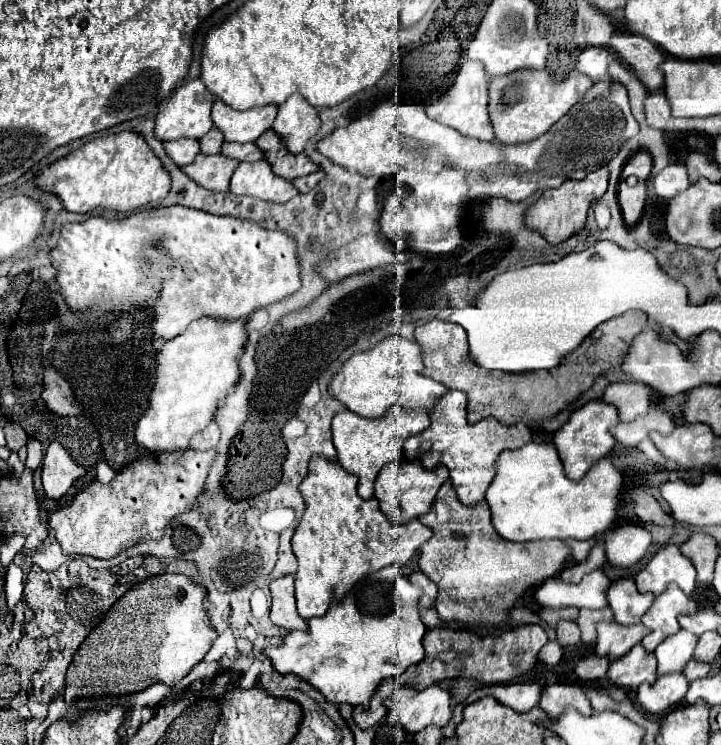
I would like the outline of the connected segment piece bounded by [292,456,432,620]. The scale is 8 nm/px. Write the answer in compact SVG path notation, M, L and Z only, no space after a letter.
M314 456L298 490L304 498L304 514L292 536L298 558L296 604L302 618L322 616L330 604L346 594L360 578L388 564L406 564L414 552L428 542L432 530L418 520L406 524L390 522L378 508L378 500L364 500L356 492L358 478L350 476L336 460Z

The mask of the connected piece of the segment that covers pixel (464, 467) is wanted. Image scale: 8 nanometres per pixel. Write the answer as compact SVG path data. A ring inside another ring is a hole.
M450 390L446 398L438 400L434 410L432 410L432 424L408 438L404 442L404 456L408 460L420 460L422 466L426 468L436 468L436 466L446 466L450 470L450 480L452 486L458 494L458 500L474 506L476 502L484 500L486 488L490 486L494 478L494 462L500 452L504 450L514 450L524 446L530 440L530 430L526 424L514 424L514 426L504 426L496 418L484 418L476 424L468 424L466 420L466 396L458 390Z

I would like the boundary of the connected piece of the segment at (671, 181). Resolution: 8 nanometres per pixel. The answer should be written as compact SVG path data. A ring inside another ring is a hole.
M668 164L652 178L652 186L660 198L666 198L666 200L674 198L674 194L680 194L682 190L686 190L690 186L686 166L684 164Z

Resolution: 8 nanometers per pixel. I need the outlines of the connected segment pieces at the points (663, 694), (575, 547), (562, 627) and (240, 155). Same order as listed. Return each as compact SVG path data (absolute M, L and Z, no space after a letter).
M682 672L662 674L656 682L638 686L638 702L652 714L666 714L674 706L682 704L688 690L688 680Z
M592 538L586 540L586 542L580 542L580 540L568 540L568 546L570 546L570 552L572 552L572 558L574 558L576 562L582 562L594 544L596 544L596 540L592 540Z
M558 622L556 624L556 636L558 636L558 642L562 646L574 646L580 642L580 630L576 626L576 622Z
M222 144L222 150L220 154L228 156L228 158L234 158L234 160L260 160L262 158L262 152L258 150L258 146L254 144Z

